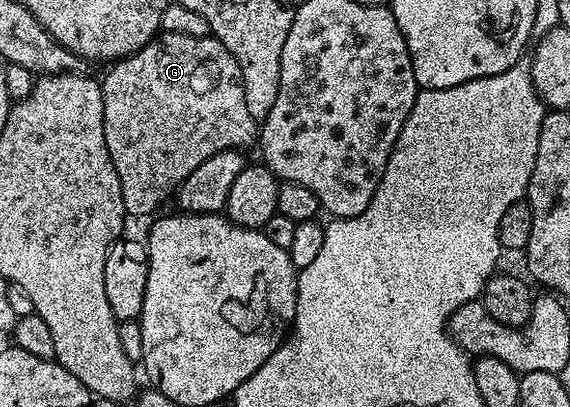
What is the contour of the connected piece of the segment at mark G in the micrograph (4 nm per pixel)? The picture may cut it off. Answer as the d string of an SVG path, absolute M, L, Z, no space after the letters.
M161 32L149 41L147 46L143 46L132 56L126 56L124 60L118 60L112 65L113 68L106 74L105 80L100 81L101 93L103 94L103 134L107 138L107 150L111 154L111 162L115 162L115 174L119 174L119 186L123 190L123 206L130 217L149 216L152 217L157 207L165 199L172 197L180 188L187 174L195 170L195 166L200 166L202 162L207 162L211 154L219 154L223 150L248 149L248 144L258 139L259 124L247 114L247 102L243 99L243 82L241 81L241 71L239 62L211 34L207 36L188 36L187 34L171 34L170 32Z

